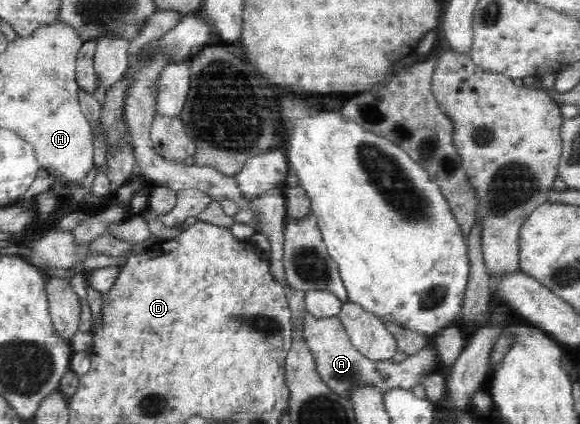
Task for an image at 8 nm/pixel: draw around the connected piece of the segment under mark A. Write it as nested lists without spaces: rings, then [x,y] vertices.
[[[305,312],[304,323],[300,325],[300,335],[307,342],[307,349],[311,350],[315,360],[316,370],[321,381],[325,382],[331,391],[345,398],[349,398],[355,386],[368,386],[369,384],[379,388],[379,393],[385,393],[391,388],[403,388],[411,390],[421,383],[421,377],[436,371],[440,355],[435,345],[430,344],[427,348],[419,350],[401,363],[394,361],[373,361],[365,357],[352,343],[347,335],[343,323],[337,316],[322,318],[315,317]]]

